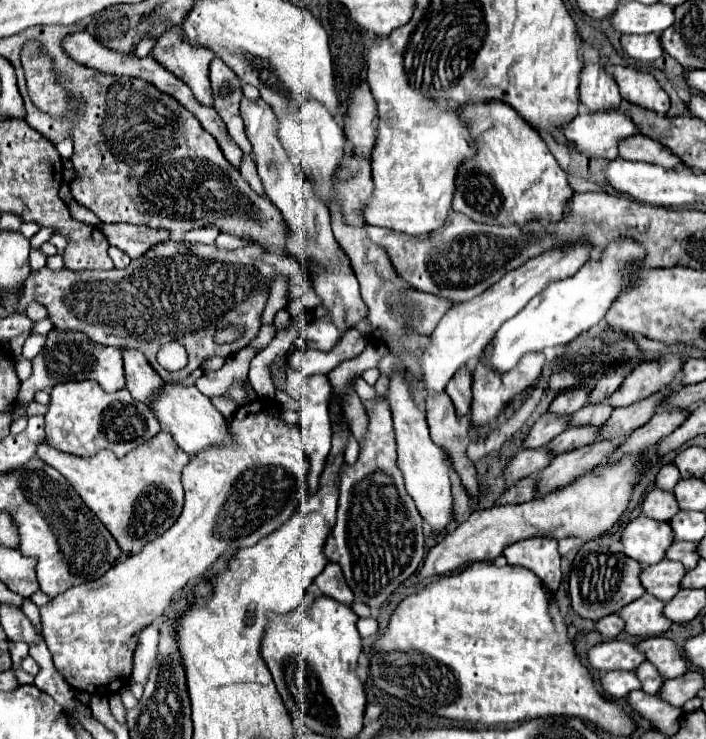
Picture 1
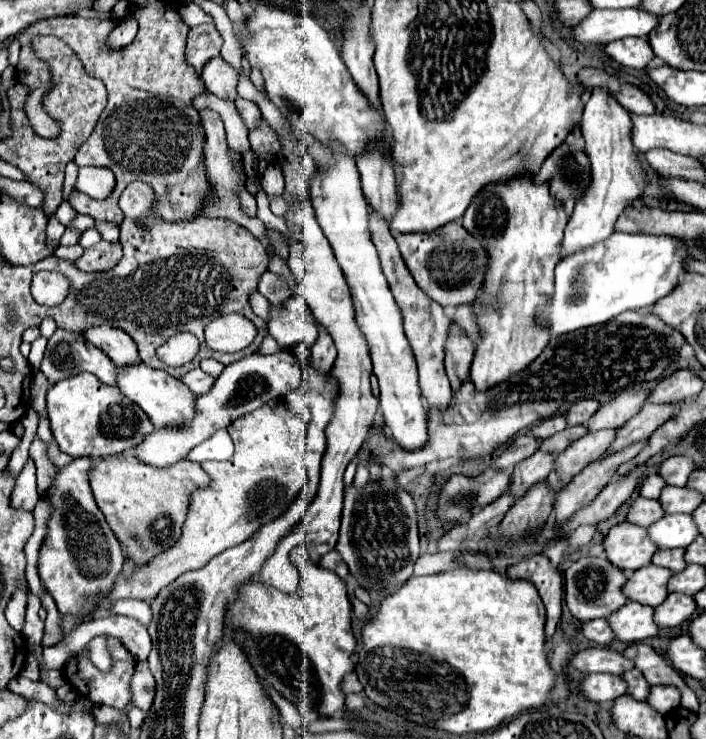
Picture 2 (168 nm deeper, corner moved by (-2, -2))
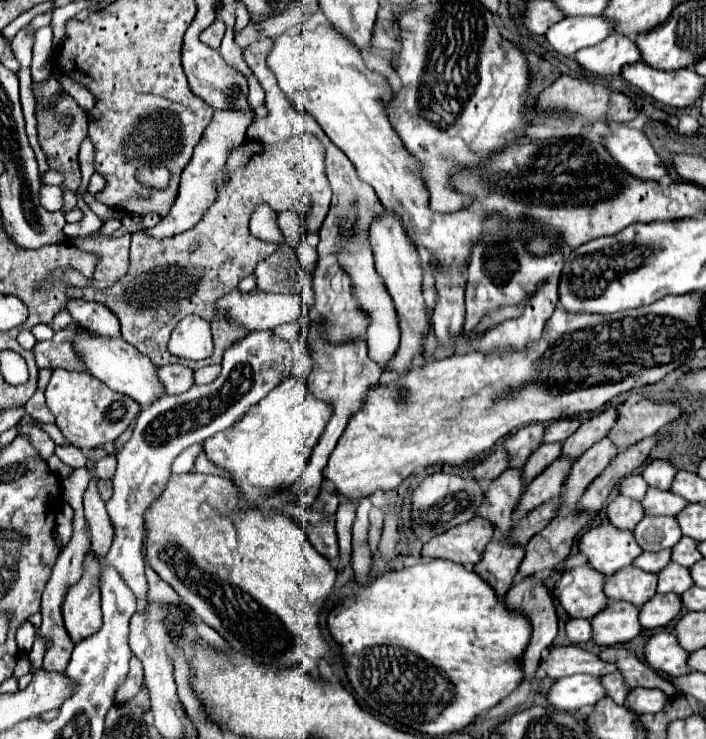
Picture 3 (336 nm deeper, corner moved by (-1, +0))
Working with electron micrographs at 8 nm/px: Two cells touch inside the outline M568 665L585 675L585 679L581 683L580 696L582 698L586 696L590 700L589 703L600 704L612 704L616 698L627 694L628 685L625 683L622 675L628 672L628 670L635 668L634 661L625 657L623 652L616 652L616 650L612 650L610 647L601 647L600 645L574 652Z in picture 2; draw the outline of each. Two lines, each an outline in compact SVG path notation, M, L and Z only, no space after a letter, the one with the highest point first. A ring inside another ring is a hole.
M600 645L574 652L568 665L584 675L607 673L620 676L635 668L634 661L625 657L623 652Z
M593 673L585 675L581 683L580 696L586 696L589 703L613 703L616 698L627 694L628 685L622 675Z

